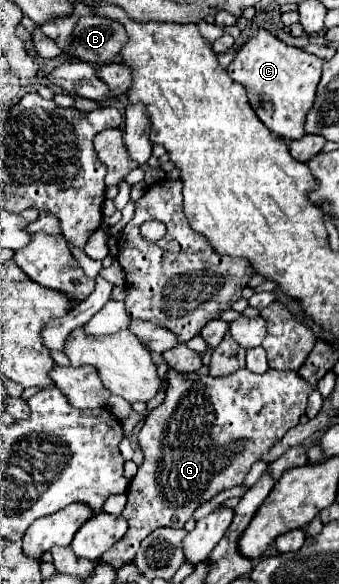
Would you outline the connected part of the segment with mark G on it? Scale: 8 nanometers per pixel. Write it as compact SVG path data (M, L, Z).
M168 370L168 390L164 402L154 408L138 434L138 442L144 454L144 462L138 466L138 474L128 486L128 502L122 516L128 522L126 536L116 542L106 554L102 554L104 564L112 568L122 568L134 562L140 542L156 528L184 528L186 520L192 518L194 510L204 502L212 500L222 490L242 484L246 470L264 454L276 440L280 440L290 428L294 428L306 410L306 398L312 386L306 386L296 372L268 370L264 374L254 374L248 370L238 370L228 378L192 376Z

